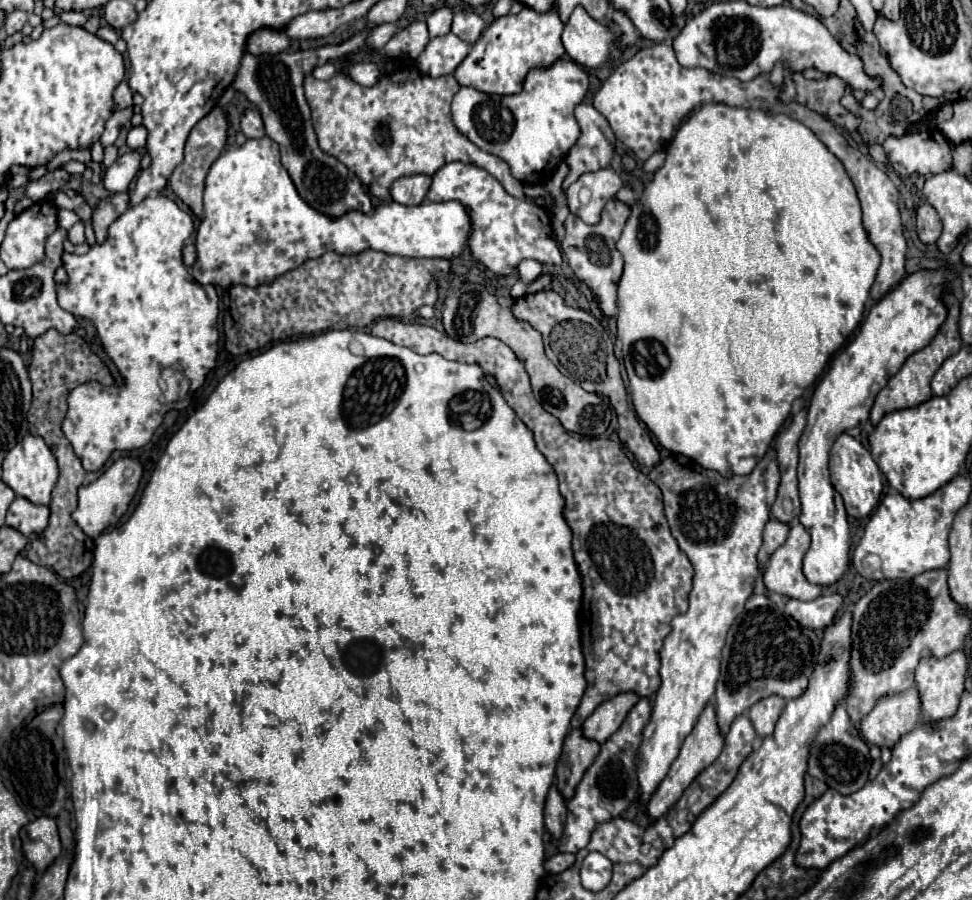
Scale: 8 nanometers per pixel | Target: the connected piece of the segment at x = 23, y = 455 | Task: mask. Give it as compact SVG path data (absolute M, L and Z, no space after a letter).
M27 434L15 448L11 448L3 460L3 476L1 480L15 492L15 496L27 498L33 504L49 504L51 502L51 492L57 482L57 460L47 448L47 444L39 436Z

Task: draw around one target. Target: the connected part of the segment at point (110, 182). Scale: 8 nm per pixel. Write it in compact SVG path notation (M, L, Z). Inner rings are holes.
M131 150L131 152L119 156L113 162L113 166L107 168L107 172L105 172L105 180L103 180L105 188L113 194L125 192L129 188L131 180L135 178L135 174L139 172L139 168L141 168L141 154L139 152Z

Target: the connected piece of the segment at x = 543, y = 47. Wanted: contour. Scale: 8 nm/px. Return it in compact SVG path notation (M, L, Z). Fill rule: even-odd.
M525 6L519 14L501 16L475 42L467 58L455 70L455 78L461 86L473 86L487 94L517 94L531 68L549 68L549 64L565 56L561 32L563 22L555 6L545 14Z

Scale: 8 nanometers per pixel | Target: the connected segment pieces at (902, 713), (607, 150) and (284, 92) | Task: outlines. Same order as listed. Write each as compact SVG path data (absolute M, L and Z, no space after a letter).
M917 686L893 694L891 698L881 698L875 708L861 720L861 734L869 744L889 746L911 732L921 718L921 698Z
M579 104L575 108L575 118L581 126L581 136L565 158L571 172L563 180L563 188L573 184L585 172L609 166L613 158L615 134L605 116L601 116L591 104Z
M365 30L363 34L357 34L353 36L351 40L339 44L339 46L323 46L323 48L317 48L317 50L299 50L299 52L281 52L281 54L275 54L275 56L253 56L253 54L245 54L243 60L241 60L241 66L239 66L239 72L237 72L237 78L233 82L233 88L243 92L261 112L263 116L263 122L265 122L265 130L267 130L267 136L273 138L279 148L281 148L281 164L285 166L285 170L289 172L299 196L311 206L315 208L317 212L329 216L329 218L337 218L337 216L343 216L345 212L353 212L353 210L359 210L359 212L365 212L369 214L373 210L373 204L371 204L371 198L369 194L363 190L359 178L349 172L339 160L335 160L333 156L325 154L319 144L317 144L317 138L315 138L315 132L313 132L313 126L311 126L311 112L309 112L309 104L303 96L303 78L305 74L311 74L313 68L317 68L317 64L325 64L329 60L337 60L337 58L343 58L343 56L351 56L351 54L357 54L361 50L365 50L365 36L367 36L369 30Z

